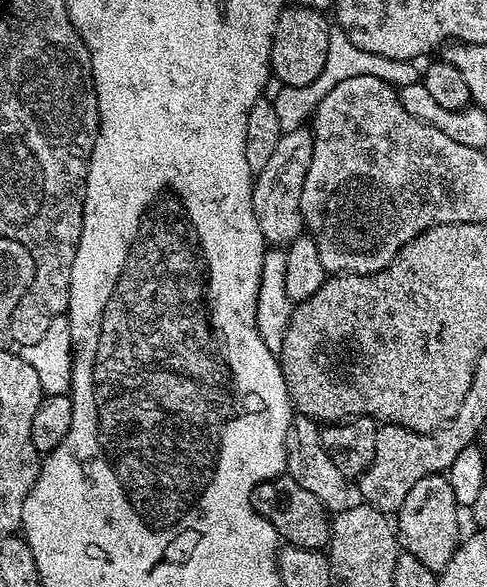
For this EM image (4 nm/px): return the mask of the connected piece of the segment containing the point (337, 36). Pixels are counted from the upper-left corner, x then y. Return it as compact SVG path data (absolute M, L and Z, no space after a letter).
M341 30L331 31L328 42L328 58L324 61L324 70L320 70L320 75L312 78L312 82L308 82L308 86L282 87L280 94L276 94L276 98L272 101L276 110L276 119L280 122L280 130L282 133L291 132L303 127L313 117L324 94L328 94L328 90L332 90L332 86L340 86L340 82L344 82L348 78L375 76L395 86L417 84L420 80L420 72L414 67L415 65L409 60L393 60L384 58L380 54L372 54L368 50L362 50L360 46L356 46L350 41Z

